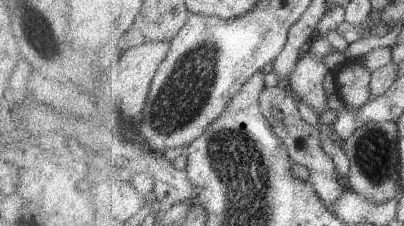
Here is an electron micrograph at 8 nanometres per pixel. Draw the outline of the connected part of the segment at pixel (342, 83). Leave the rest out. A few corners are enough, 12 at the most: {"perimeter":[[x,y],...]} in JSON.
{"perimeter":[[362,59],[332,71],[337,95],[353,109],[371,101],[372,72]]}

